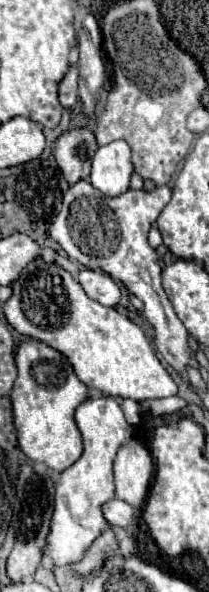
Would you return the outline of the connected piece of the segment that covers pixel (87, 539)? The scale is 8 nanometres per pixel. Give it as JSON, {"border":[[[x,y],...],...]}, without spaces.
{"border":[[[89,396],[77,410],[75,422],[83,436],[81,458],[61,472],[55,484],[55,512],[51,520],[51,532],[47,538],[45,554],[53,564],[71,564],[83,558],[91,542],[107,526],[101,504],[113,498],[113,458],[121,444],[131,436],[131,424],[125,420],[121,406],[113,396]]]}

